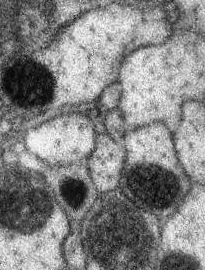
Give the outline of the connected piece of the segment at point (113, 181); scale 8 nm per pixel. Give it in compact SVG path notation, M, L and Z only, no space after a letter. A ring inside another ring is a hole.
M108 134L96 135L93 151L84 164L99 194L118 188L125 154L125 148Z

